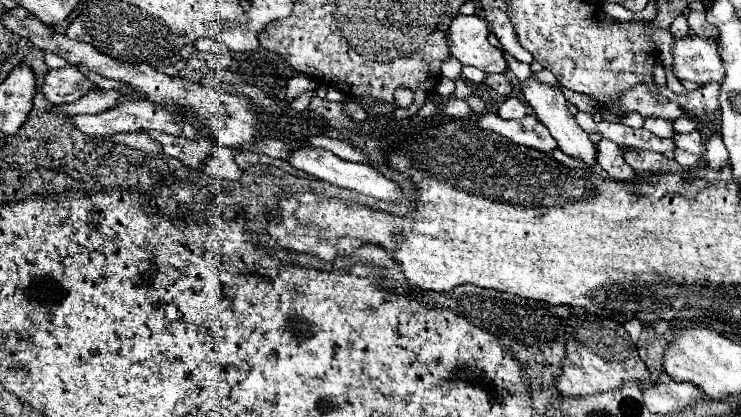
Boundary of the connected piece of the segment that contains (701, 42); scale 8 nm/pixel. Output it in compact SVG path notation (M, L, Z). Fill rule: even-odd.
M672 36L672 72L680 80L692 82L724 82L724 66L712 38Z

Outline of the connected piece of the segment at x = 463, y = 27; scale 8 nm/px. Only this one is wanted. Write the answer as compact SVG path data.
M460 14L448 28L450 52L462 64L476 66L486 74L504 74L508 62L504 58L504 52L488 42L488 34L490 28L484 18Z

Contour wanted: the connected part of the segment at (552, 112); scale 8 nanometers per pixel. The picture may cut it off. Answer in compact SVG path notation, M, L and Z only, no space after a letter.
M528 78L528 82L522 84L522 92L524 92L526 102L528 102L528 104L532 106L532 110L536 112L536 118L550 130L550 134L552 134L554 140L558 142L558 148L560 148L564 154L582 160L582 162L586 164L586 168L592 170L592 168L596 166L596 154L598 154L598 152L596 152L596 144L590 140L588 132L584 132L584 130L578 126L576 118L568 112L568 108L566 108L566 98L562 96L562 92L560 92L558 88L554 88L554 86L540 84L540 82L536 82L534 78Z

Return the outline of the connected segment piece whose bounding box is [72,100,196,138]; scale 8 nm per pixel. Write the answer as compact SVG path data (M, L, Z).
M126 100L122 104L118 104L116 108L110 108L102 114L94 114L94 116L72 116L72 124L84 132L86 136L106 136L106 134L116 134L116 132L144 132L144 130L158 130L158 132L166 132L166 134L176 134L176 136L186 136L186 138L196 138L196 130L192 128L192 124L188 124L186 120L182 120L182 116L178 114L170 114L164 112L162 108L146 102L146 100Z

